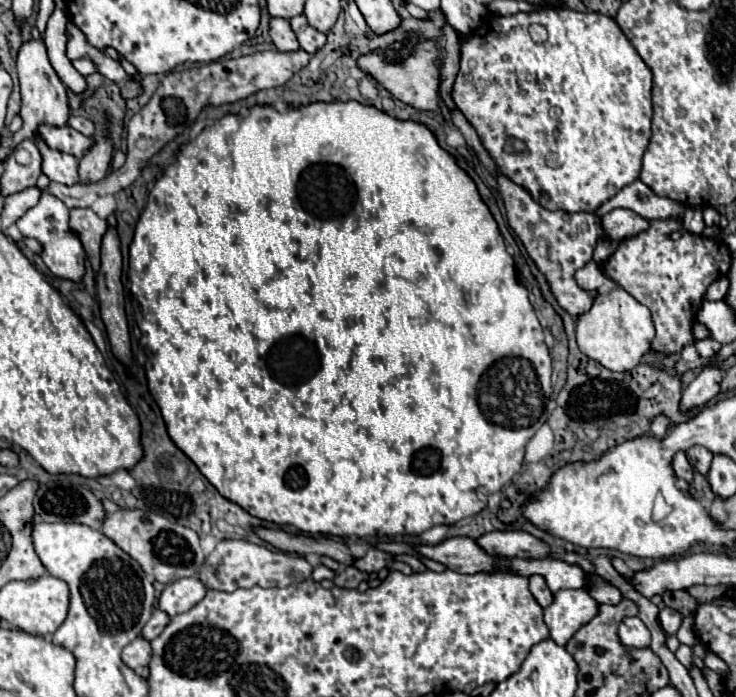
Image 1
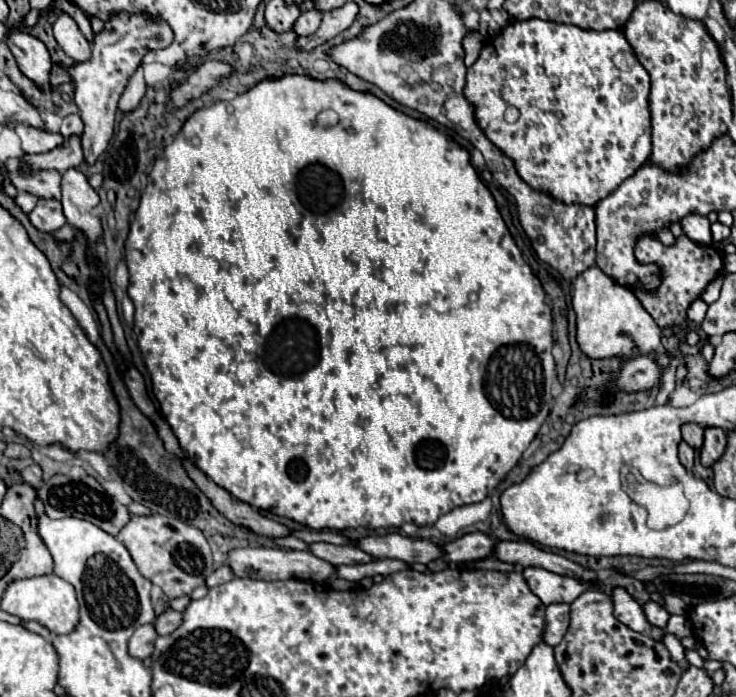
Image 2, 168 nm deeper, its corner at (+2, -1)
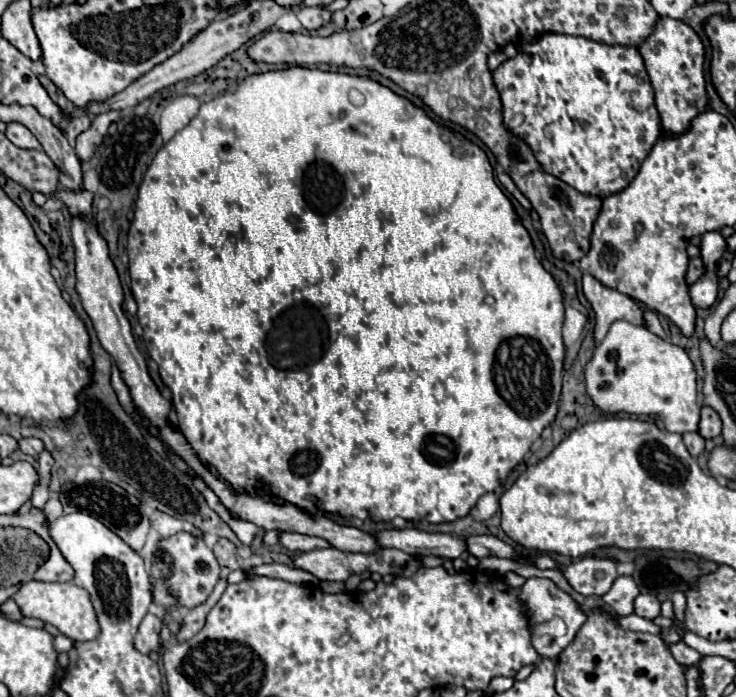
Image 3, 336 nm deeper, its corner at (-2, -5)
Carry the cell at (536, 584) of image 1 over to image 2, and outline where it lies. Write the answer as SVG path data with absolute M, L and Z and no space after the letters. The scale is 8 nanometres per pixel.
M526 567L524 579L534 595L540 597L544 605L550 603L572 603L578 595L594 589L594 581L582 581L568 575L558 575L540 567Z

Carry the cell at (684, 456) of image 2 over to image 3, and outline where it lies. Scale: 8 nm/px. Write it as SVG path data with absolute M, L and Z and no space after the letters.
M684 433L682 437L684 437L684 445L692 457L698 457L704 453L704 439L700 437L700 433Z

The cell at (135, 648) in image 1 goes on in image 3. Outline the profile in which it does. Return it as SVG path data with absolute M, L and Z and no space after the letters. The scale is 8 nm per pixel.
M148 613L140 627L138 627L138 633L136 633L136 639L134 639L134 647L148 655L152 651L160 651L160 629L162 629L162 621L158 617L154 617L152 613Z

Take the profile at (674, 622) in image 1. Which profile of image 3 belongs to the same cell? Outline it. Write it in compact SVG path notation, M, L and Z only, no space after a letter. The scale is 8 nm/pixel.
M638 595L634 601L636 615L644 619L656 619L660 615L660 601L654 595Z

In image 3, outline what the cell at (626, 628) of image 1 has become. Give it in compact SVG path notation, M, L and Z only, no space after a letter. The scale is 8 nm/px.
M618 577L612 589L602 597L606 607L610 607L618 617L628 617L634 613L634 599L640 595L632 577Z

